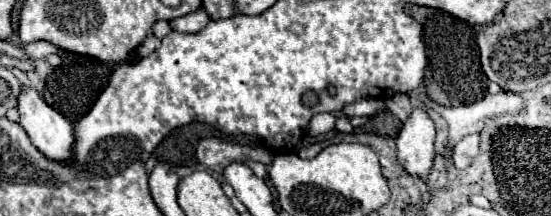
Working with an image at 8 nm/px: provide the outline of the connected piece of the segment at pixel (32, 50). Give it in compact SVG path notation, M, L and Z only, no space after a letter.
M34 41L34 43L28 43L24 47L24 53L30 57L30 59L46 59L48 55L52 53L62 53L60 49L56 49L52 43L48 41Z

